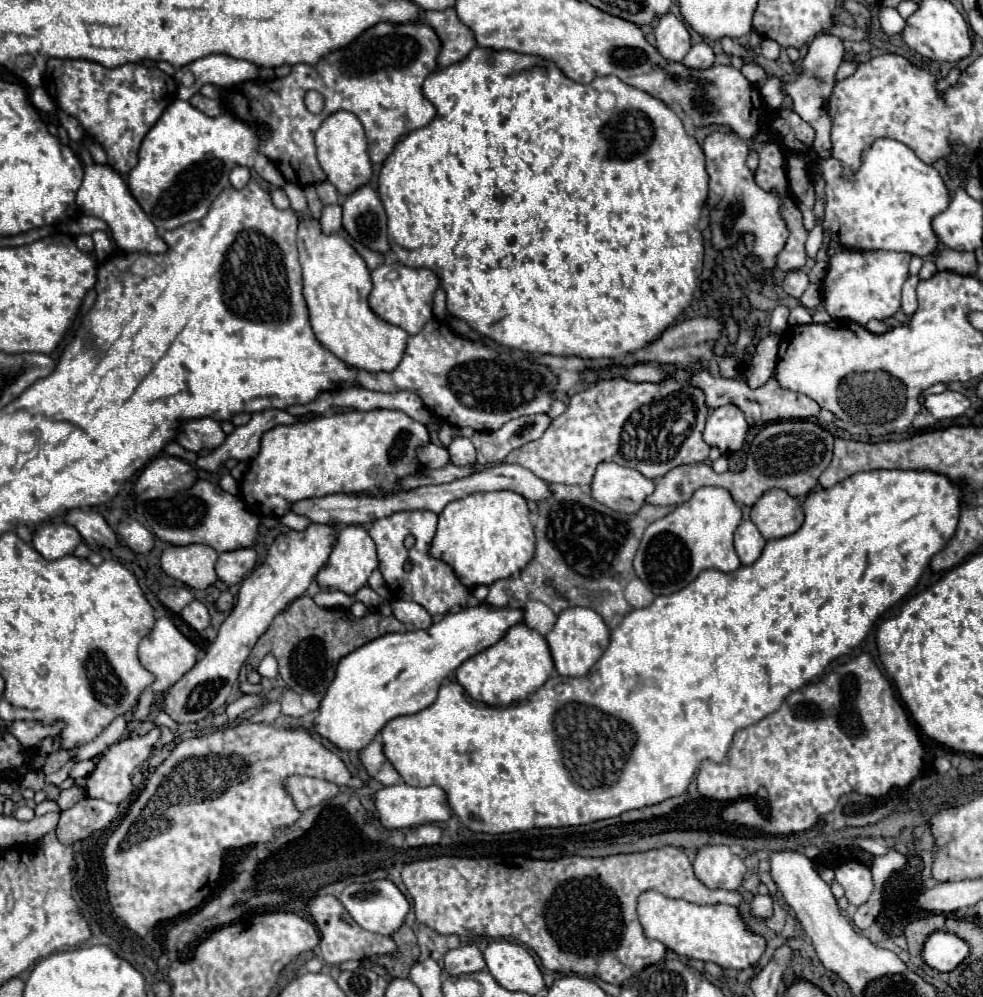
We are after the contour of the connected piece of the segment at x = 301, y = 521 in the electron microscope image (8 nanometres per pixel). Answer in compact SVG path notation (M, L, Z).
M287 513L287 515L279 517L277 521L279 521L279 525L289 527L289 529L297 529L297 531L305 529L305 527L311 523L307 517L301 517L301 515L295 515L295 513Z

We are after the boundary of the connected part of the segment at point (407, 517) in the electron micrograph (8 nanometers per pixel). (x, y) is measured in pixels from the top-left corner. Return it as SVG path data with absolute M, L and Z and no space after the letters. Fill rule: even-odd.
M403 511L403 513L395 513L383 519L377 519L371 529L369 535L373 537L373 541L377 543L377 555L379 555L379 569L383 573L383 579L387 581L387 587L391 593L399 593L409 597L411 601L419 603L421 607L425 607L425 611L435 617L435 615L447 615L455 609L461 609L467 605L469 597L471 597L471 587L463 585L461 579L455 575L455 571L443 563L441 559L435 559L429 553L431 541L435 537L437 531L437 515L431 511ZM413 535L415 537L415 545L411 549L407 549L403 545L405 537ZM405 561L411 561L413 567L411 571L405 571L403 565Z

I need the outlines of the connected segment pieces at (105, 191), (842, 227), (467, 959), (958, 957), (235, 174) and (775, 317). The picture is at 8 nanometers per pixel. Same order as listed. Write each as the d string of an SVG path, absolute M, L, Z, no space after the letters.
M85 149L81 151L81 161L85 165L85 179L83 179L83 185L77 191L77 205L85 213L103 219L109 225L113 239L117 241L117 245L123 251L163 253L167 249L167 245L157 235L155 225L143 213L143 209L139 207L139 203L133 199L133 195L131 195L129 187L125 185L125 181L121 179L121 175L117 175L117 171L113 171L113 167L109 167L109 165L93 163L91 155Z
M877 139L867 153L863 153L863 165L855 175L855 181L849 181L841 175L841 163L837 159L817 161L825 177L825 219L823 229L831 231L831 251L871 251L871 249L885 249L885 251L903 251L919 257L933 255L937 251L939 239L933 231L931 223L945 207L949 207L949 191L945 187L943 177L933 165L923 163L907 145L893 141L893 139Z
M465 945L459 949L451 949L445 955L445 969L451 975L465 975L485 969L483 953L475 945Z
M945 931L931 934L922 950L925 963L937 971L953 971L967 955L967 943L961 941L957 935Z
M235 167L235 169L231 171L231 185L233 185L235 189L241 189L241 187L247 185L249 177L251 177L251 173L249 173L247 167Z
M779 305L773 309L771 313L771 331L777 333L777 331L783 331L787 327L787 319L789 319L789 309Z

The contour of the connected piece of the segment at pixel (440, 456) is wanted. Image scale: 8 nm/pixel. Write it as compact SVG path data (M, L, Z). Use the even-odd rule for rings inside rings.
M425 443L417 447L417 463L425 469L441 469L449 463L449 451L447 447L435 445L435 443Z

